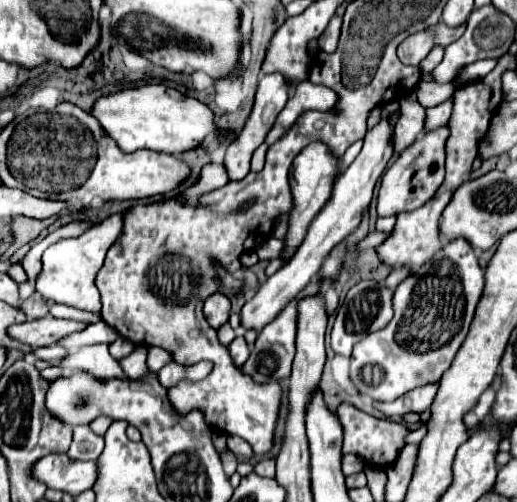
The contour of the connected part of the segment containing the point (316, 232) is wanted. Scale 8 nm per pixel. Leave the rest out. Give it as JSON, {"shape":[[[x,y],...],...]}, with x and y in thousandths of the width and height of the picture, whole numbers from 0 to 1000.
{"shape":[[[756,199],[741,211],[737,247],[729,247],[721,259],[714,259],[706,267],[702,299],[683,319],[683,327],[652,355],[652,363],[644,371],[644,390],[636,394],[636,406],[629,414],[621,414],[621,422],[613,426],[613,438],[605,438],[605,446],[598,450],[598,462],[594,462],[586,486],[578,490],[578,498],[571,502],[571,510],[559,518],[559,526],[551,526],[544,538],[536,538],[482,602],[474,602],[474,610],[466,614],[466,649],[474,657],[505,661],[509,649],[528,641],[536,633],[536,625],[617,546],[625,514],[640,502],[640,494],[648,486],[656,486],[660,478],[667,478],[667,470],[675,470],[675,462],[687,462],[691,446],[698,446],[698,430],[706,426],[706,414],[718,402],[725,363],[733,359],[733,351],[749,335],[752,315],[760,311],[760,295],[756,295],[756,259],[760,255],[749,247],[749,231],[768,215],[772,215],[768,199]]]}

